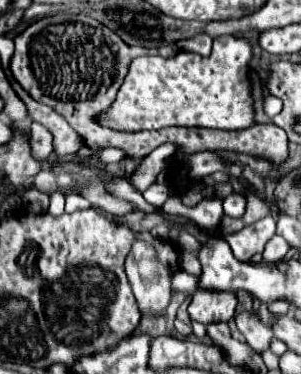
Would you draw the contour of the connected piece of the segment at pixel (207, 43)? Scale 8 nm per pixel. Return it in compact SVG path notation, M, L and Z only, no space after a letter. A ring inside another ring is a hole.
M198 34L193 38L180 40L179 50L186 50L207 57L211 53L213 39L206 34Z

